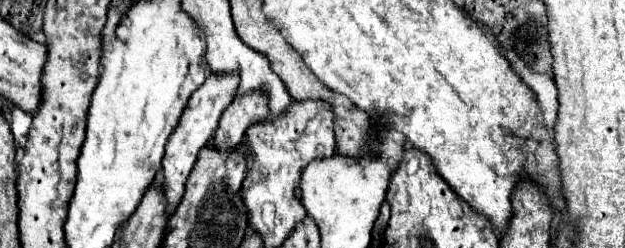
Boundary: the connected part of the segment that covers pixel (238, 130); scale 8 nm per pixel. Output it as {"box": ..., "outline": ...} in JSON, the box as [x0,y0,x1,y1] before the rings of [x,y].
{"box":[213,88,269,150],"outline":[[[263,88],[235,94],[231,104],[225,108],[223,116],[219,118],[219,128],[215,132],[213,144],[217,148],[231,150],[243,140],[245,130],[253,122],[261,122],[265,118],[269,118],[269,104]]]}

